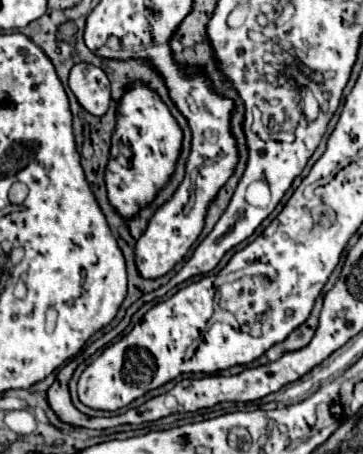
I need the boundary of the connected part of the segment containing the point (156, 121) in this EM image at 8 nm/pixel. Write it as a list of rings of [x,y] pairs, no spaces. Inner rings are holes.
[[[133,82],[125,86],[125,94],[117,106],[117,124],[111,138],[109,162],[105,168],[107,200],[123,220],[131,220],[137,212],[149,206],[157,192],[169,182],[175,172],[175,162],[181,154],[183,130],[171,116],[171,110],[163,100],[149,90],[145,82]],[[119,140],[131,146],[133,156],[127,158],[119,150]]]

